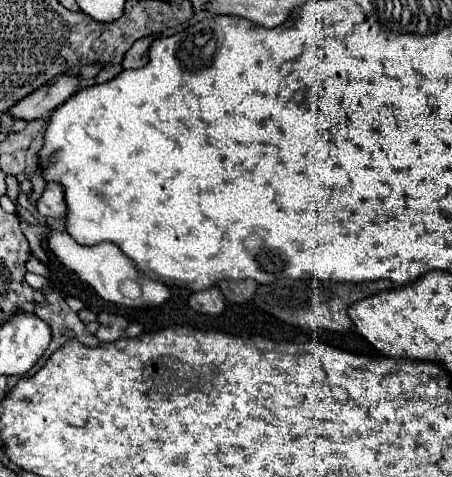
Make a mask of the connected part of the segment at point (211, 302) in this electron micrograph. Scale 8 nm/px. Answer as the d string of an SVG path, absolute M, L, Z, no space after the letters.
M213 287L213 289L193 293L189 297L189 305L195 311L205 313L205 315L221 315L225 309L225 299L223 299L223 293L219 291L219 287Z

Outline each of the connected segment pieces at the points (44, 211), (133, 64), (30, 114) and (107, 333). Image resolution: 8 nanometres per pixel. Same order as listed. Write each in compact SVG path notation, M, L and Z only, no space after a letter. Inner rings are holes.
M57 185L45 187L45 193L37 201L37 211L43 217L53 217L53 219L61 219L65 215L65 203L61 197L61 189L57 189Z
M145 37L141 41L137 41L123 57L121 61L121 67L123 69L137 69L137 67L143 67L147 63L147 49L151 45L153 37Z
M63 73L61 77L55 77L53 81L49 81L49 85L43 85L41 89L37 89L37 93L31 93L29 97L25 97L25 101L17 103L9 115L13 117L21 117L25 121L33 121L39 117L47 117L51 111L55 111L59 105L63 105L63 101L67 101L81 85L81 75L71 75L71 73Z
M101 313L99 315L99 323L101 323L101 327L99 327L99 331L95 335L97 335L97 339L101 343L113 343L113 341L121 339L125 329L127 329L127 325L129 325L125 317L111 315L111 313Z

